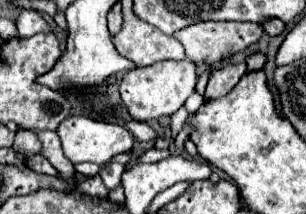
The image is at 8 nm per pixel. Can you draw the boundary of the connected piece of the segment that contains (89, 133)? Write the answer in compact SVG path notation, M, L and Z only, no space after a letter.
M68 116L64 122L60 122L58 130L56 130L60 142L62 142L62 150L66 154L66 158L72 164L78 162L94 162L94 164L106 164L112 156L120 154L120 152L128 152L132 150L134 144L134 136L120 124L112 124L112 122L100 122L100 120L92 120L86 116Z

